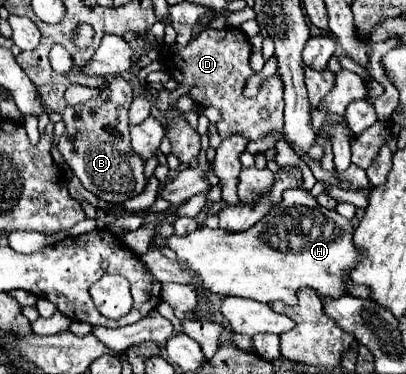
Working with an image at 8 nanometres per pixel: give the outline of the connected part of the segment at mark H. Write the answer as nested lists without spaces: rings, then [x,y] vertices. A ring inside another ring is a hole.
[[[289,189],[267,217],[243,233],[203,225],[185,237],[177,237],[175,233],[171,237],[155,237],[139,259],[159,283],[193,285],[197,279],[199,289],[205,293],[295,305],[299,287],[313,287],[319,295],[329,297],[345,293],[343,273],[357,265],[359,253],[353,245],[353,225],[349,219],[337,211],[323,209],[309,191]],[[161,247],[171,249],[175,259],[167,259]]]

